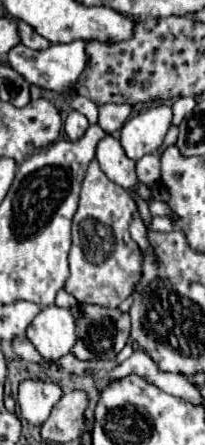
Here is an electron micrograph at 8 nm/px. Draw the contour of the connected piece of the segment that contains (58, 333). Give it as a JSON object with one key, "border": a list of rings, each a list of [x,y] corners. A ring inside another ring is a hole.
{"border":[[[49,305],[35,315],[25,335],[45,359],[61,359],[75,345],[75,317],[69,309]]]}

